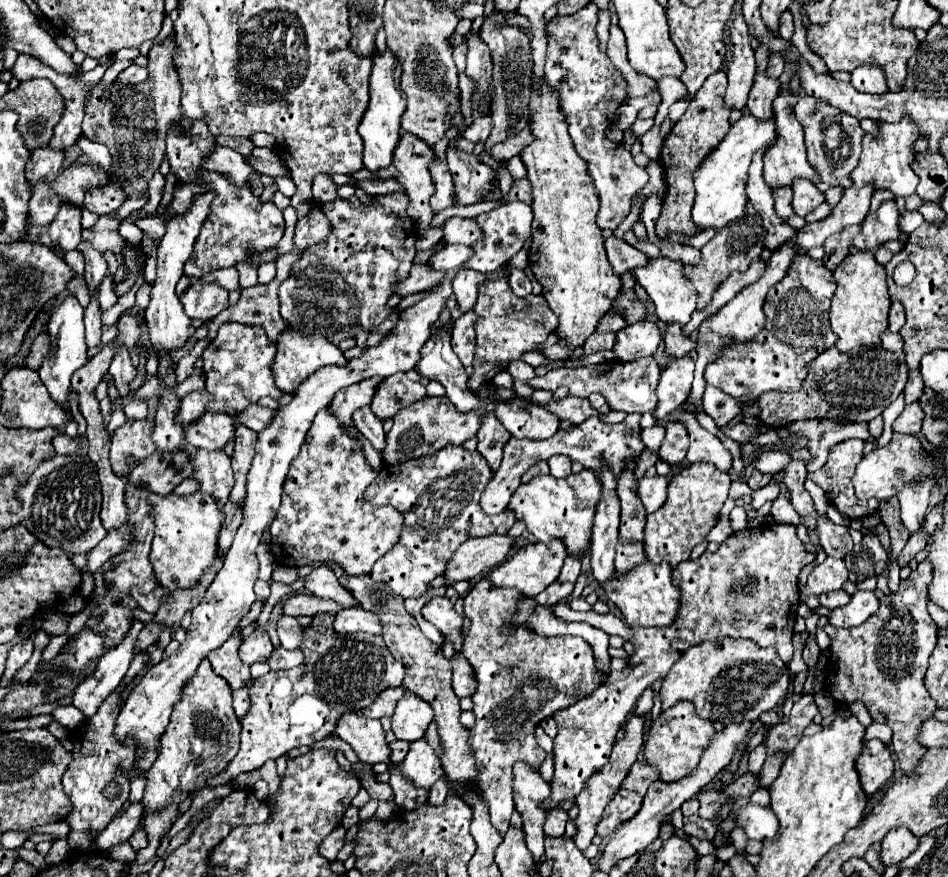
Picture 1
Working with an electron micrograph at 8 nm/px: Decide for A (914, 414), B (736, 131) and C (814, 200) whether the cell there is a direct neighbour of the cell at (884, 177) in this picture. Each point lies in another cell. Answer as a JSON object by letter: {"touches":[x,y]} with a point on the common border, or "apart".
{"A":"apart","B":"apart","C":"apart"}

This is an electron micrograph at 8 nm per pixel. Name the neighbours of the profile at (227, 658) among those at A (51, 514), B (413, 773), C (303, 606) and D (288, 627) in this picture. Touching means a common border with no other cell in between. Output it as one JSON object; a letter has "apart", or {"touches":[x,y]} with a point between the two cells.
{"A":"apart","B":"apart","C":"apart","D":"apart"}

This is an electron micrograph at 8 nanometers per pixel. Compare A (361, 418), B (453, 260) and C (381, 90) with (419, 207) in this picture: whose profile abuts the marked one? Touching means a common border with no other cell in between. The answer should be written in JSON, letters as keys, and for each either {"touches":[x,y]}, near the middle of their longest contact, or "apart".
{"A":"apart","B":"apart","C":{"touches":[394,148]}}

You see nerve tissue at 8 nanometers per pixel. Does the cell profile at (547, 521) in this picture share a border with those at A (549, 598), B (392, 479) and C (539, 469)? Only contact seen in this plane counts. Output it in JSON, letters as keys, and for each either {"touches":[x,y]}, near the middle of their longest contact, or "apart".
{"A":"apart","B":{"touches":[512,511]},"C":{"touches":[535,477]}}

